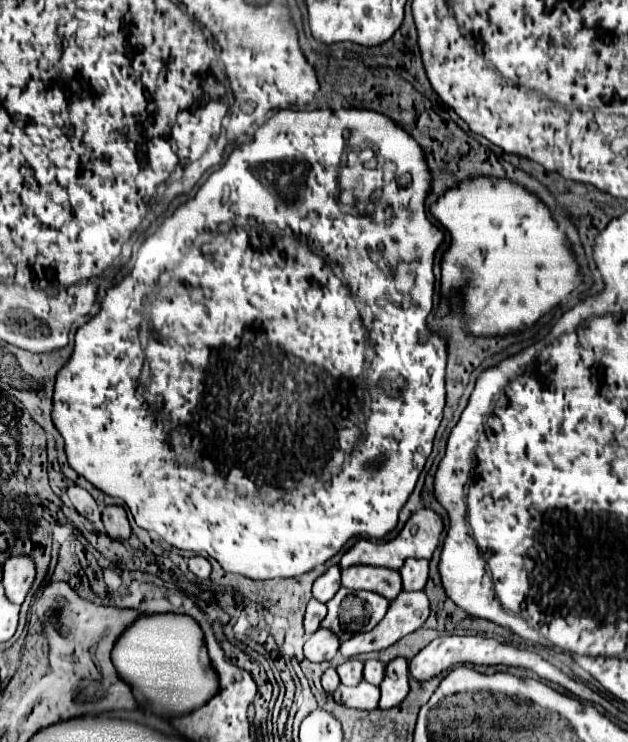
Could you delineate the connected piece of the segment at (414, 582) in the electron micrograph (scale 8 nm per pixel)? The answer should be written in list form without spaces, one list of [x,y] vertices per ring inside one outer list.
[[[410,558],[400,568],[400,574],[402,574],[402,582],[404,582],[404,590],[406,592],[424,590],[426,580],[428,580],[428,560]]]

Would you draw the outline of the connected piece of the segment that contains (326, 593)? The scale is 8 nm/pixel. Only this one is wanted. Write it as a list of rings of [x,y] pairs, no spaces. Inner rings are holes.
[[[330,566],[312,588],[312,596],[320,602],[328,602],[340,588],[340,566]]]

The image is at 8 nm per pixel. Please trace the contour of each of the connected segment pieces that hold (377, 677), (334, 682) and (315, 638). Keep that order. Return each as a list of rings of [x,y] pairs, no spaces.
[[[368,660],[366,664],[364,664],[364,678],[370,682],[370,684],[374,684],[374,686],[380,686],[380,682],[384,680],[384,662],[380,662],[380,660]]]
[[[328,668],[324,674],[322,674],[322,686],[326,692],[334,692],[340,684],[340,678],[338,678],[338,672],[336,668]]]
[[[320,628],[316,630],[304,644],[304,654],[310,662],[324,662],[324,660],[332,660],[338,652],[340,640],[332,630]]]

